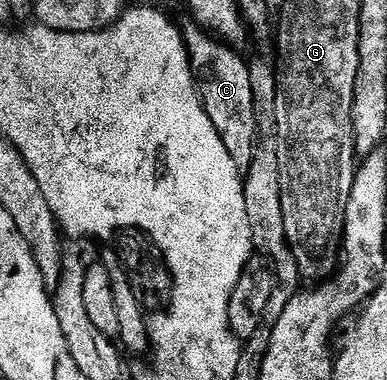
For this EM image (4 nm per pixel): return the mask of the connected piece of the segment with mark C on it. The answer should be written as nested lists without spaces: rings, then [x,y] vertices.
[[[196,26],[184,29],[183,35],[185,46],[189,50],[189,67],[193,69],[201,105],[205,108],[207,118],[211,120],[211,126],[215,126],[223,146],[227,148],[227,154],[233,159],[233,167],[244,170],[253,161],[254,151],[259,144],[257,141],[259,114],[255,110],[249,64],[241,61],[237,57],[240,55],[228,44]]]

